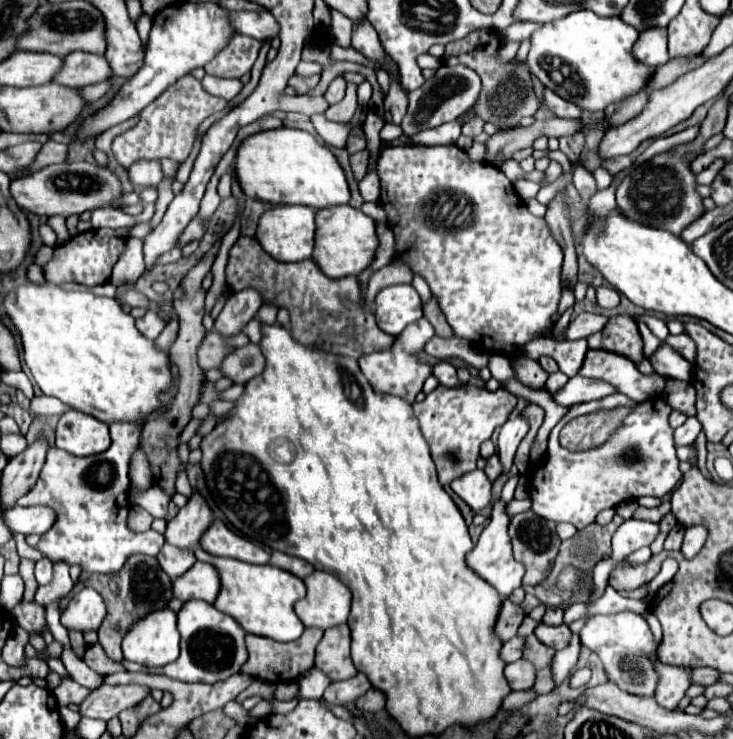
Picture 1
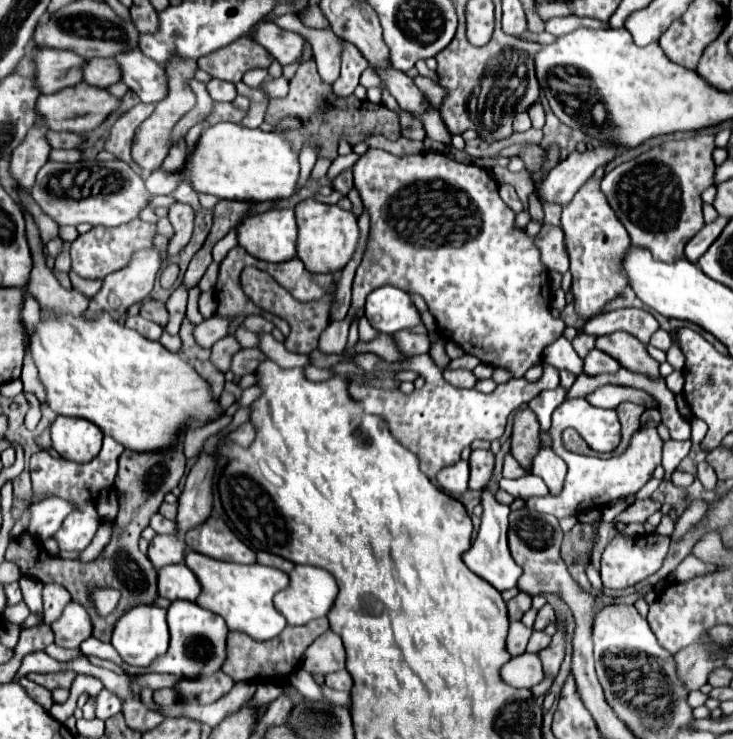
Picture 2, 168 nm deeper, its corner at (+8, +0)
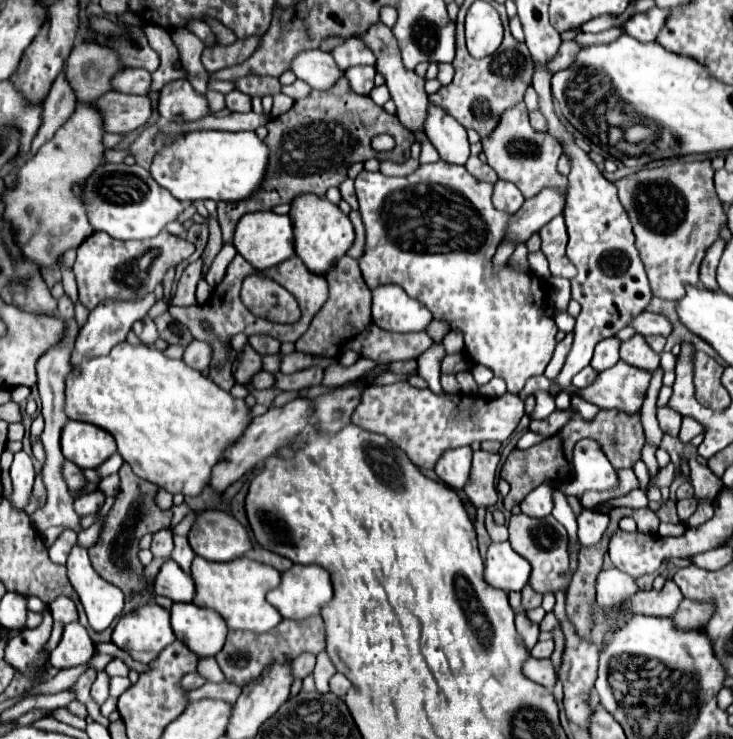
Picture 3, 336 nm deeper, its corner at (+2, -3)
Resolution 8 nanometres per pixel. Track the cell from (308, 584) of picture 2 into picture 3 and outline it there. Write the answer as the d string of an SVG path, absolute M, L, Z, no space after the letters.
M294 564L288 572L282 572L282 582L270 590L266 594L266 600L284 616L290 620L302 620L314 614L320 614L322 604L326 604L332 598L332 582L330 582L330 574L316 564Z

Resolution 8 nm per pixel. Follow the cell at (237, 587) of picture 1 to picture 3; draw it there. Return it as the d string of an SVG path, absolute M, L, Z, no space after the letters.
M196 556L192 562L192 578L196 584L192 602L196 606L216 610L232 630L266 632L278 626L282 620L280 612L266 602L266 592L280 584L280 572L272 566L264 566L262 562L250 560L246 556L232 562L210 562Z

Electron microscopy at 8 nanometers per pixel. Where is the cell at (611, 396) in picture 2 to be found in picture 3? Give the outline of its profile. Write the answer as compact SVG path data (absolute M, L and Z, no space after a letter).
M668 406L664 408L658 408L658 422L660 422L660 430L664 434L670 434L670 436L678 436L680 432L680 414L670 410Z

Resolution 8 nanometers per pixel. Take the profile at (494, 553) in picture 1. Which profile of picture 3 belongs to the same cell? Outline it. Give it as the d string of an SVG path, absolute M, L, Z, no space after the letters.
M510 542L490 544L484 578L494 588L502 588L506 592L520 592L528 584L530 566L528 560L524 560L520 554L512 550Z

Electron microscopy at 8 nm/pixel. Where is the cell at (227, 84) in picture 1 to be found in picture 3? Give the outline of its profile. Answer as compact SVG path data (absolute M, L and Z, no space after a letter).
M230 92L226 94L226 106L232 110L232 112L250 112L252 110L252 98L244 92Z

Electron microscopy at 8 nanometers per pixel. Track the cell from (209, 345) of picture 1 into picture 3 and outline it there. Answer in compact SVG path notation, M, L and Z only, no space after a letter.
M246 346L244 354L242 354L242 362L240 362L240 366L238 366L236 374L234 374L236 382L250 386L252 376L258 374L260 370L262 370L262 356L258 352L254 352L252 346Z

